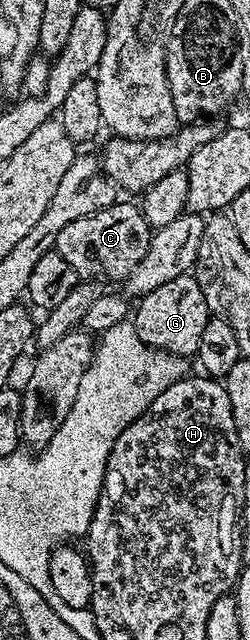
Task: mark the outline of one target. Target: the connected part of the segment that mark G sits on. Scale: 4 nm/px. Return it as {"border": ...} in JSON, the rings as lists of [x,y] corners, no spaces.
{"border":[[[186,274],[179,278],[171,278],[171,282],[163,282],[163,286],[155,286],[146,296],[136,301],[137,309],[132,309],[131,323],[135,334],[139,334],[141,341],[149,348],[158,348],[161,352],[170,352],[173,356],[186,358],[196,357],[199,350],[199,341],[207,322],[211,318],[207,298],[203,298],[203,290],[199,290],[199,282],[196,275]]]}

